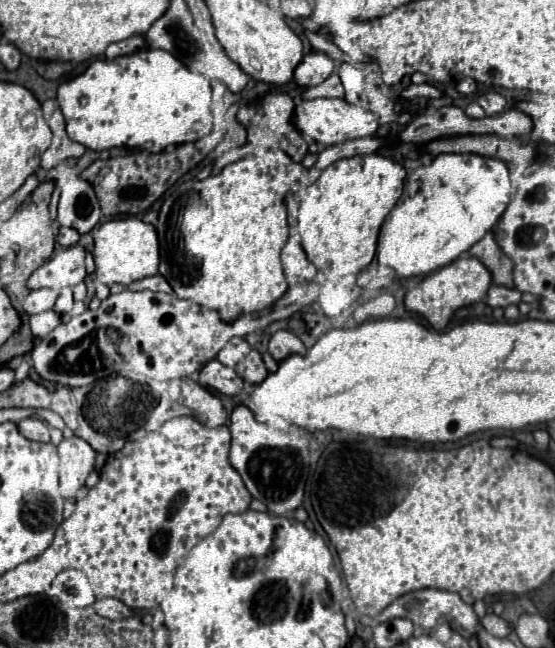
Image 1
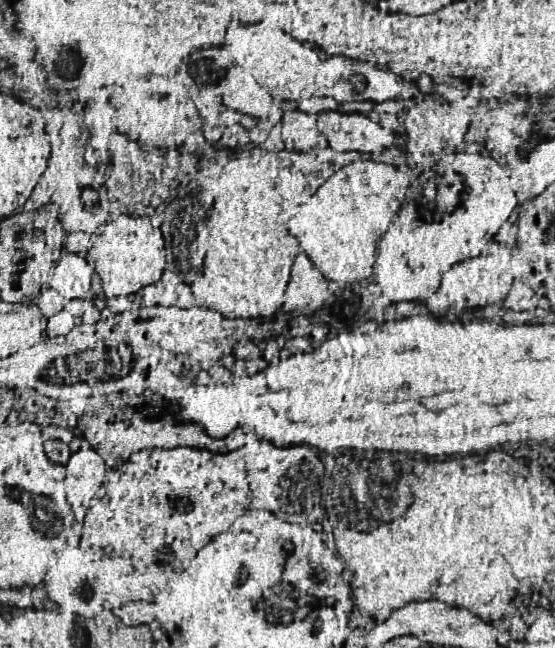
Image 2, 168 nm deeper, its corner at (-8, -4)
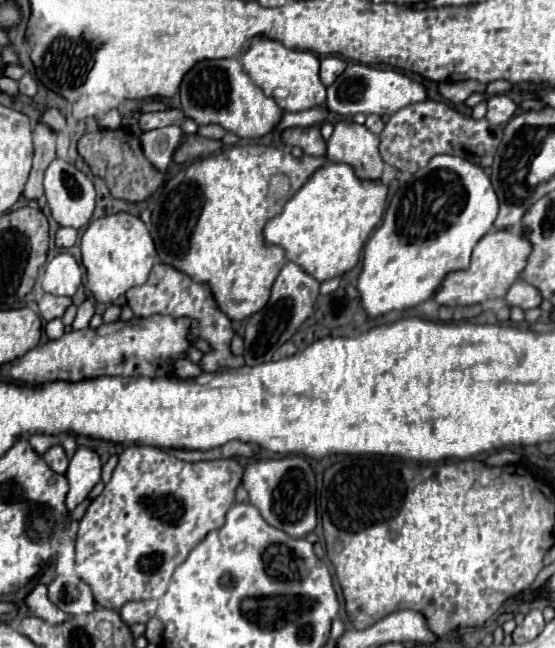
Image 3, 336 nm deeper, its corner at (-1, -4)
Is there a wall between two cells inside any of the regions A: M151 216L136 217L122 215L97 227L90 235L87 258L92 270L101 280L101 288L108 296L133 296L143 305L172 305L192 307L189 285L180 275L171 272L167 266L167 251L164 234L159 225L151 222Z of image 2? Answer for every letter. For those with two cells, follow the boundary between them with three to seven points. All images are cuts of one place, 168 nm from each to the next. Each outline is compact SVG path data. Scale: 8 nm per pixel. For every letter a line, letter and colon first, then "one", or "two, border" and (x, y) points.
A: two, border (166, 269), (155, 281), (147, 283), (135, 294)

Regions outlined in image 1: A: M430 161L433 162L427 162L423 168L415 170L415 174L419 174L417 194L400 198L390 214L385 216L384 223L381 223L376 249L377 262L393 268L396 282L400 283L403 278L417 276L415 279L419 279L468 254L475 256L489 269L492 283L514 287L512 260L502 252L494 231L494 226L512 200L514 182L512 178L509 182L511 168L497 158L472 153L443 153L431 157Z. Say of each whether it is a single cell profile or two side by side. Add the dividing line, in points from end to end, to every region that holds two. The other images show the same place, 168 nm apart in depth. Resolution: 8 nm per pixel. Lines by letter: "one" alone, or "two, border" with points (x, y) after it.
A: two, border (493, 229), (487, 231), (467, 253)

